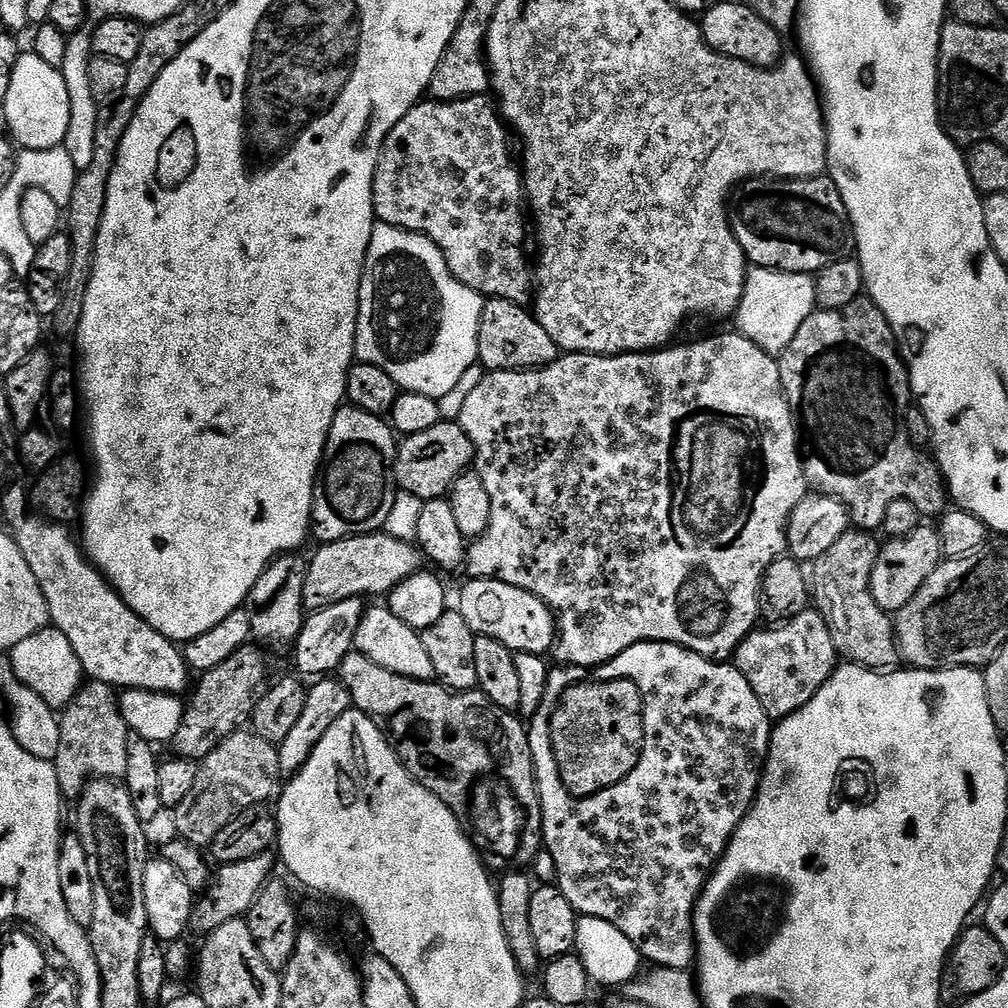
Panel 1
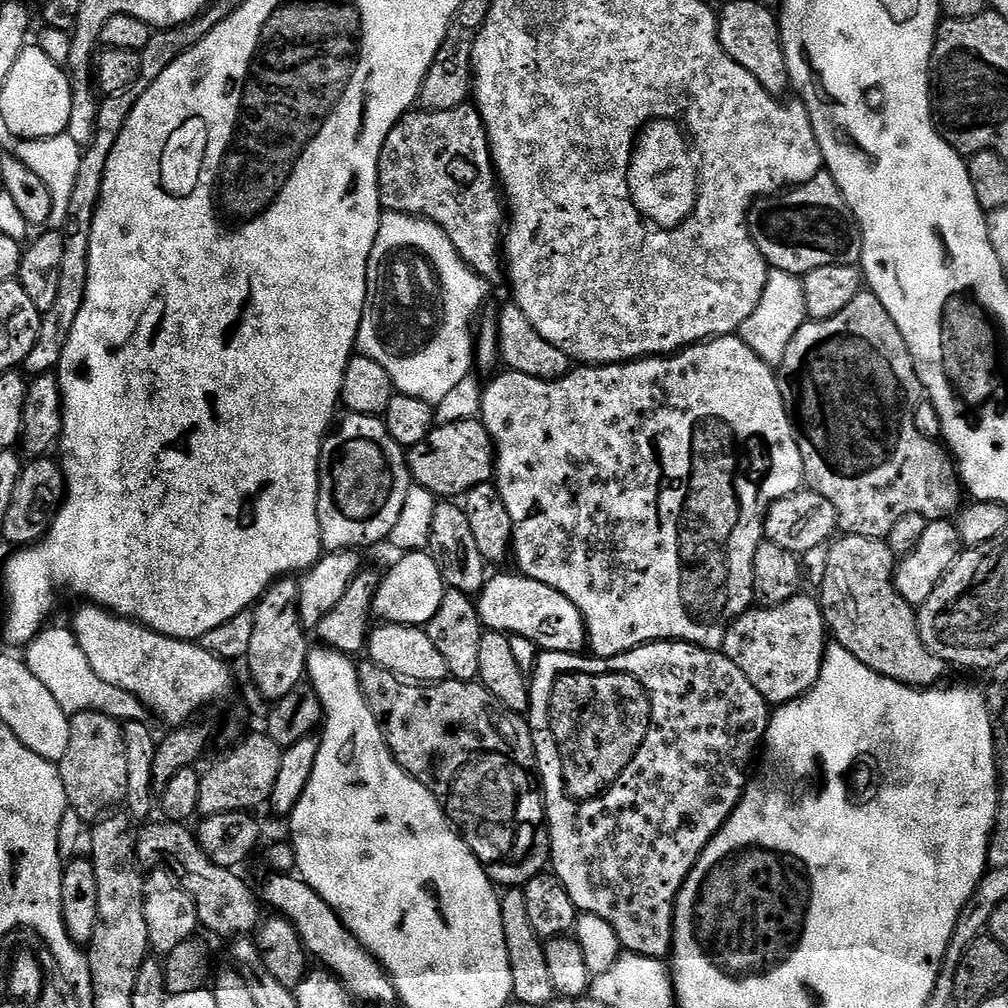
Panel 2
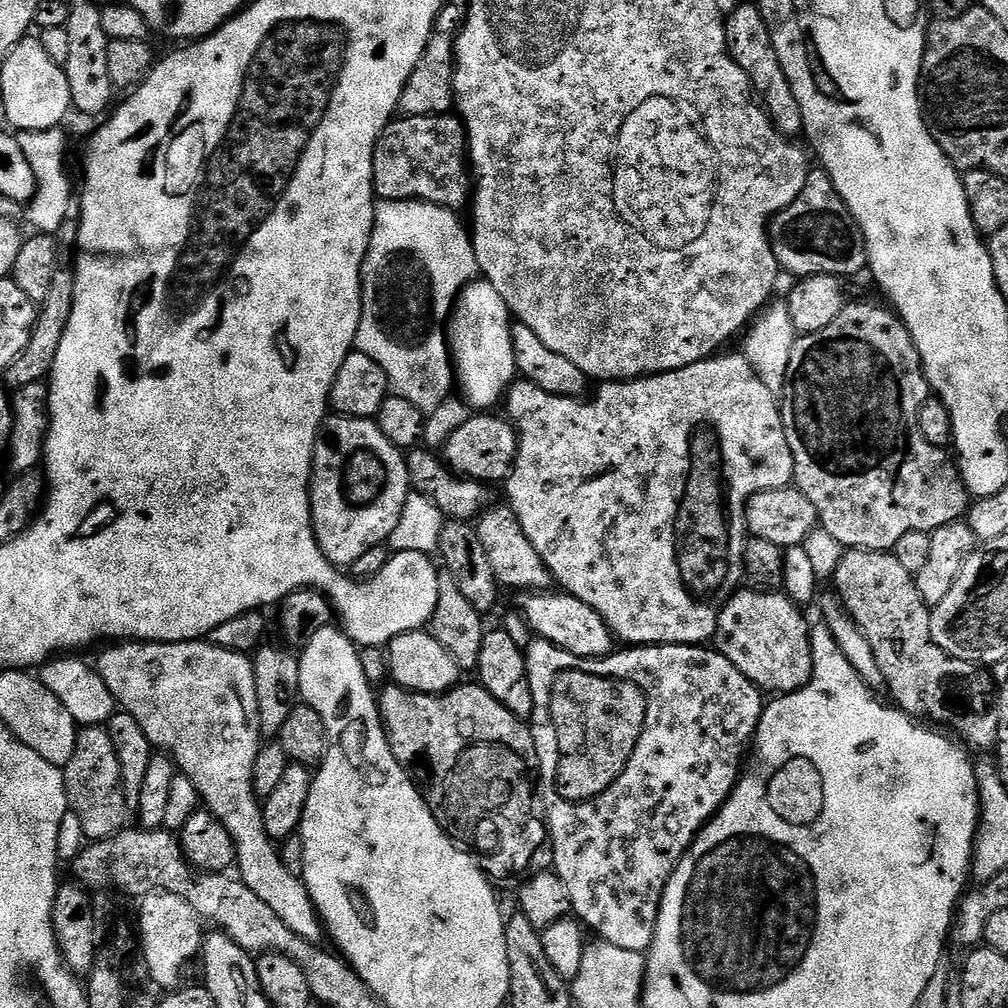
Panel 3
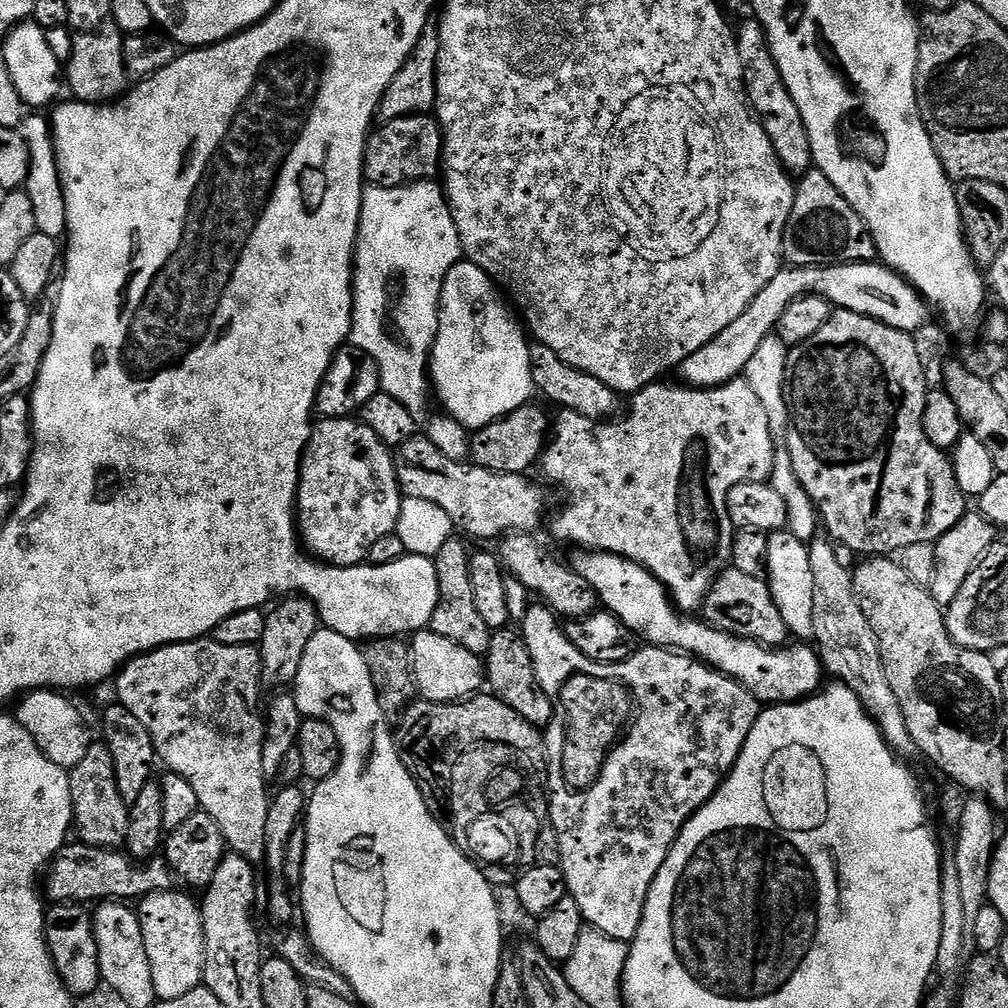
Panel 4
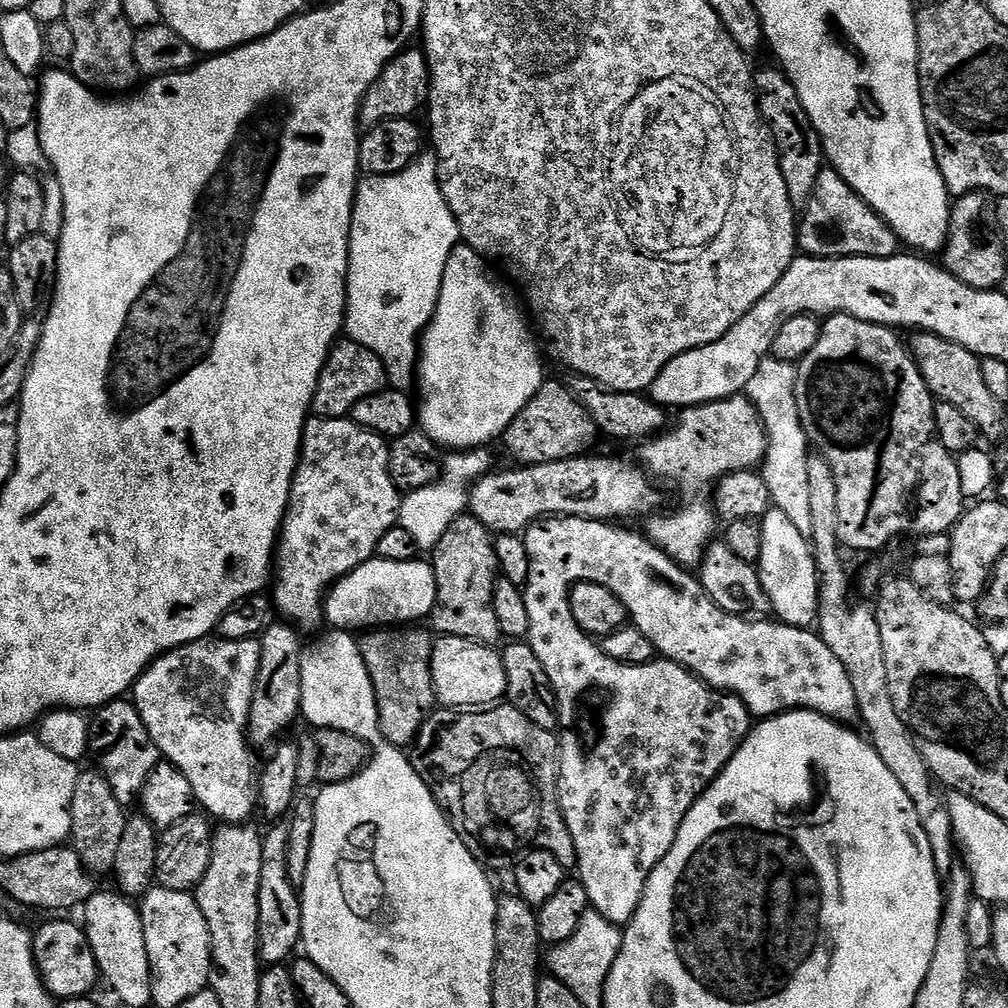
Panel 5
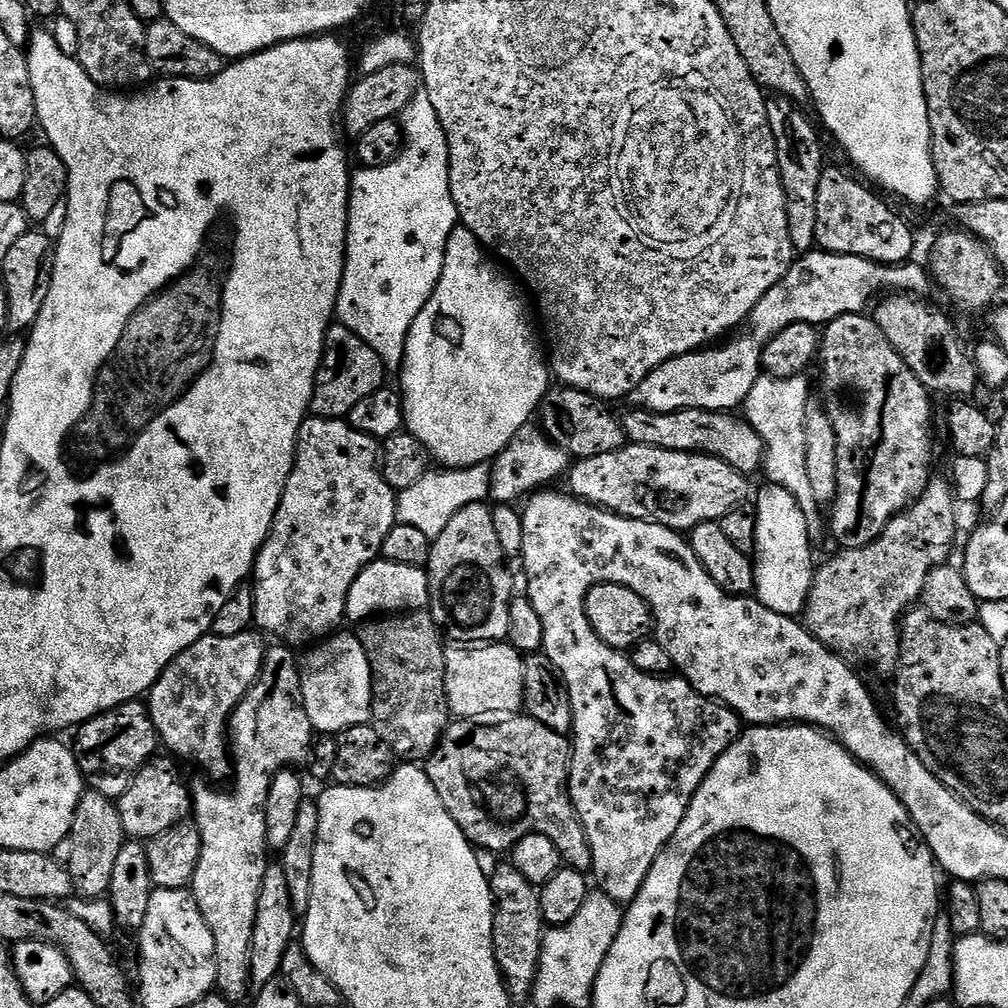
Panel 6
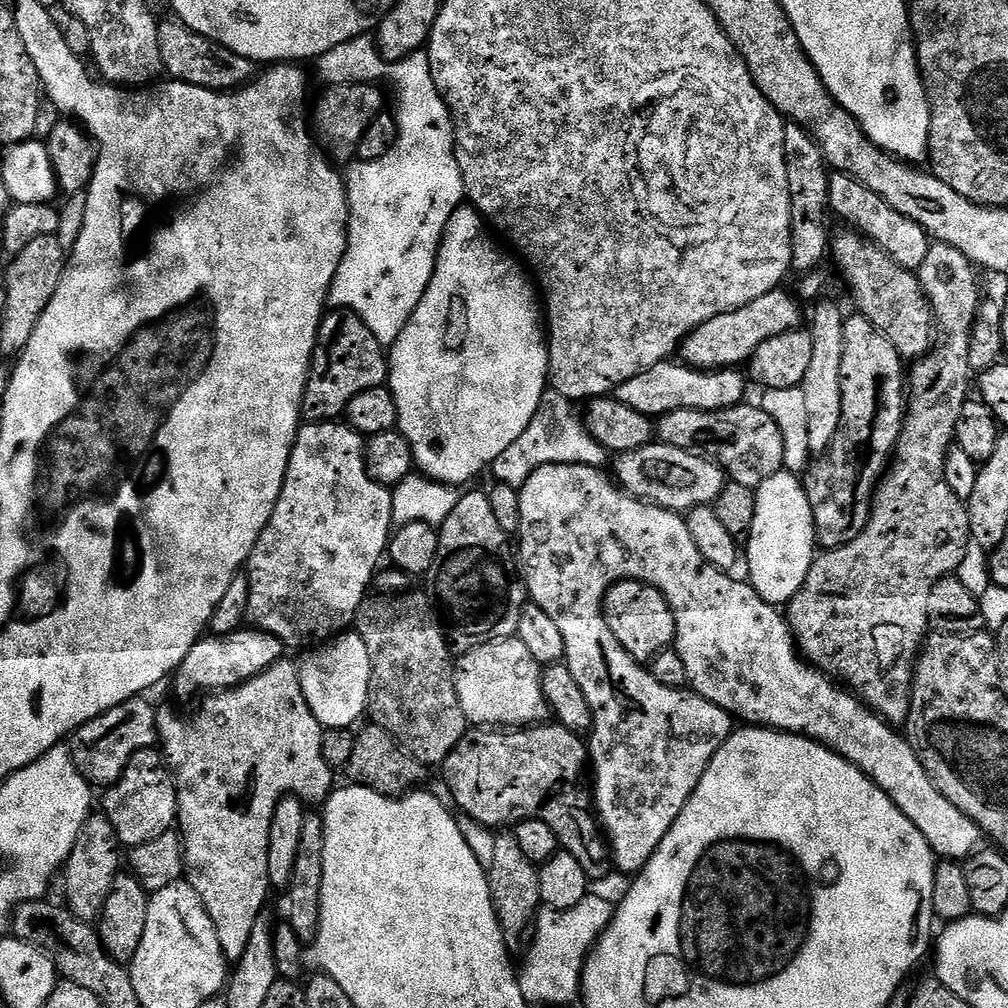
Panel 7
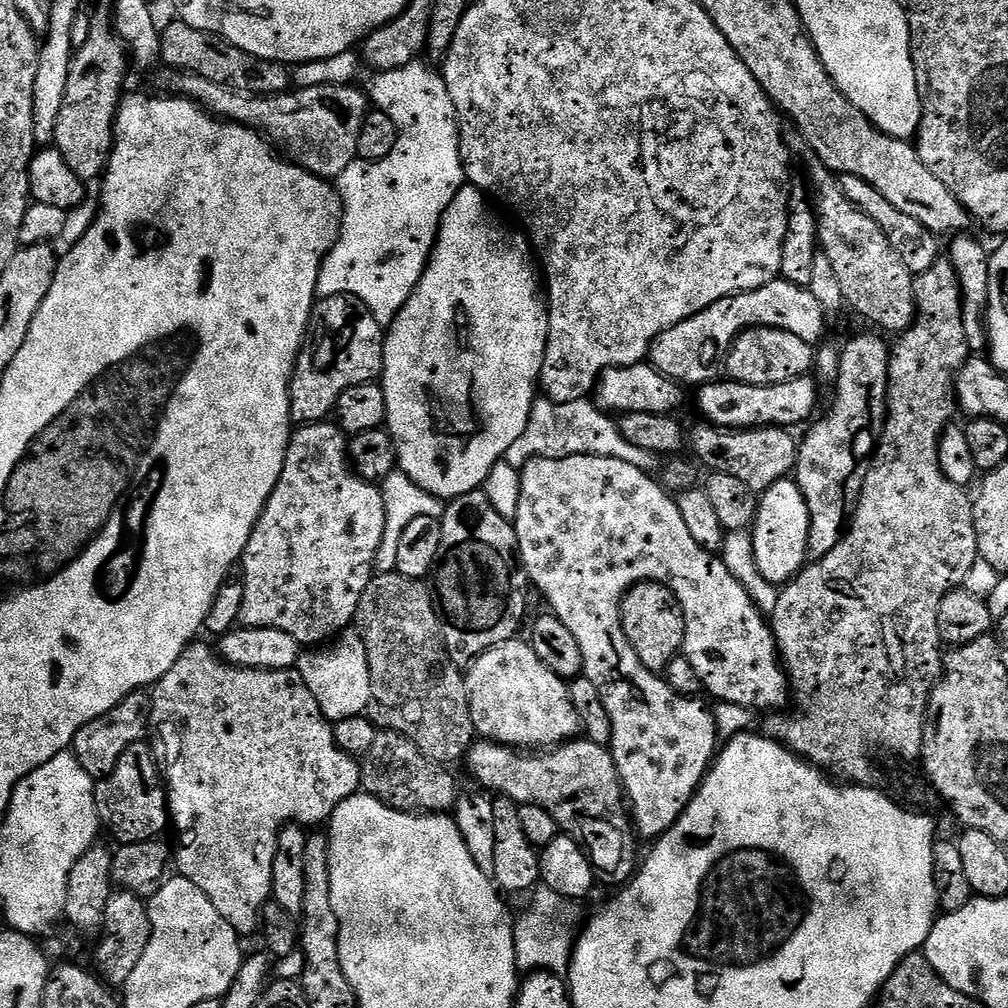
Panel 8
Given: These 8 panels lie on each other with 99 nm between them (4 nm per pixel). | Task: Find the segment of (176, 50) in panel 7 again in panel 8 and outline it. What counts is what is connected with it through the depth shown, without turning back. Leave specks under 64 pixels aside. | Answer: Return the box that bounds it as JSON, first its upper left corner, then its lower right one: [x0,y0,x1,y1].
[160,18,290,96]

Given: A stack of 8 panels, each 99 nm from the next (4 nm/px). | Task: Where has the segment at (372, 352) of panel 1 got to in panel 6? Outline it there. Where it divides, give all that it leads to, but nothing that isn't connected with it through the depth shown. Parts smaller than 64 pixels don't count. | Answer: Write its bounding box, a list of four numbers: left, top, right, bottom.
[335,90,458,374]

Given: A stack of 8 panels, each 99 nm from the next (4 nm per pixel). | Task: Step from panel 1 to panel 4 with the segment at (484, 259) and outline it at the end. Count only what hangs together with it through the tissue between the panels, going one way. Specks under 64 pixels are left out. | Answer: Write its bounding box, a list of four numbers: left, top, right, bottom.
[364,115,444,188]

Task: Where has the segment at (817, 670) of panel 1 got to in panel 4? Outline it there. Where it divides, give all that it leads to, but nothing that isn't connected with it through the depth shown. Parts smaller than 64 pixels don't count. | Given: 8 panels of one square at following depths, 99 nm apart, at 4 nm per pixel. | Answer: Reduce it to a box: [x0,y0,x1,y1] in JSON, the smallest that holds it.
[702,566,790,648]

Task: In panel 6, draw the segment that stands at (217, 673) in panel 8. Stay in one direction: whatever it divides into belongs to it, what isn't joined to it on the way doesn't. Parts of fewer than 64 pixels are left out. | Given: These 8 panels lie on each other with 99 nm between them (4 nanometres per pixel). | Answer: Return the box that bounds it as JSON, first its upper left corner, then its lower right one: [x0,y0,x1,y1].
[190,646,314,1002]

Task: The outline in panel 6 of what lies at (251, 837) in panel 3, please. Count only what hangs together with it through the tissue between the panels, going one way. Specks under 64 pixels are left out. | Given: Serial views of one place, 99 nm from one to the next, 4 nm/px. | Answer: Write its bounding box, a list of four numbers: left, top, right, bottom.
[147,630,266,782]

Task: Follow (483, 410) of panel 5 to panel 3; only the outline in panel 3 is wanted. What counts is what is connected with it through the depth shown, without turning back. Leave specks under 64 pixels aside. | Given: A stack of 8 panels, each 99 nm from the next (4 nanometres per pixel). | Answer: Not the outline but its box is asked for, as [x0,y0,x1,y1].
[450,278,517,410]

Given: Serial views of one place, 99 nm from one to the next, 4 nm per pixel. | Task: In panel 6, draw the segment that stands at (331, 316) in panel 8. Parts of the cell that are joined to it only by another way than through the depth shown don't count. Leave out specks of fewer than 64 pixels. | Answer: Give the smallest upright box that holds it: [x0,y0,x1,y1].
[310,322,386,420]

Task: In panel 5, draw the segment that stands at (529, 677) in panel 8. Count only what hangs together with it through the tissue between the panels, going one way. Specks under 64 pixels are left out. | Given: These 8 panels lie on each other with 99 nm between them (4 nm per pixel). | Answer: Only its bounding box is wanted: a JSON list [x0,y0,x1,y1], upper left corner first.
[430,635,506,710]

